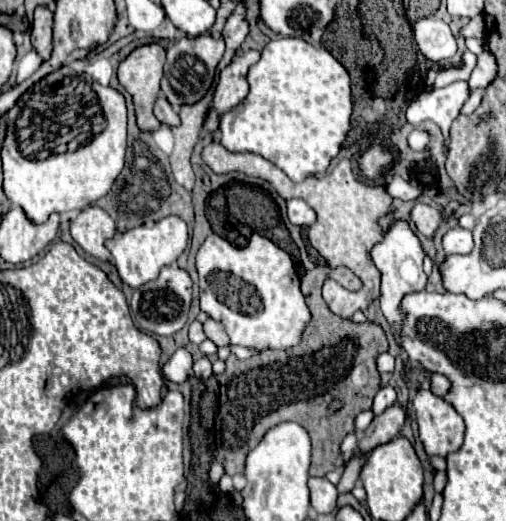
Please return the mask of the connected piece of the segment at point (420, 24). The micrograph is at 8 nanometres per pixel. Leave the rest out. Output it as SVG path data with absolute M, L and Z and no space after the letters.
M419 18L417 22L413 22L413 34L421 54L431 62L447 60L457 52L457 38L451 32L449 24L441 18Z

